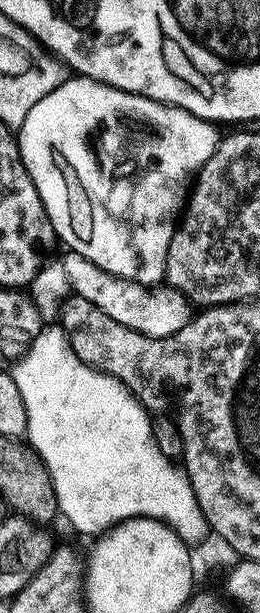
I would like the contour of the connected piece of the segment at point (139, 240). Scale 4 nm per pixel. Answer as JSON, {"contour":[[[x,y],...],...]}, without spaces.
{"contour":[[[71,75],[62,85],[49,91],[45,99],[38,101],[33,111],[29,111],[29,115],[25,115],[25,123],[17,130],[17,140],[19,154],[23,157],[25,167],[41,195],[41,203],[53,223],[56,238],[62,244],[64,241],[70,252],[97,263],[97,267],[109,271],[114,277],[124,277],[127,281],[135,281],[138,285],[154,287],[164,280],[169,243],[173,239],[175,226],[180,220],[181,210],[192,188],[193,178],[220,143],[221,133],[215,129],[218,128],[212,122],[194,117],[187,109],[178,109],[175,105],[166,105],[164,101],[154,101],[136,93],[126,93],[120,89],[114,89],[112,85],[95,81],[91,77]]]}

